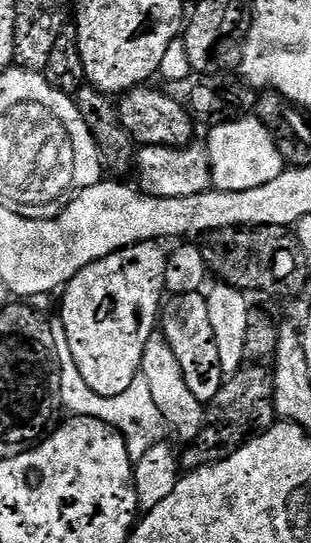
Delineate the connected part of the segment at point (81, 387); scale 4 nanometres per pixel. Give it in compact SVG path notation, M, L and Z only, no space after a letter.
M54 330L54 345L58 348L58 365L62 373L62 401L67 410L72 410L69 412L73 416L85 415L108 423L133 444L141 443L140 447L144 449L161 442L160 434L166 431L166 424L162 413L158 413L158 405L154 405L150 384L146 382L144 375L137 375L126 393L118 393L118 397L102 397L94 393L94 389L86 385L86 381L82 381L82 373L78 373L78 365L74 365L74 353L70 353L70 341L66 341L64 330Z

